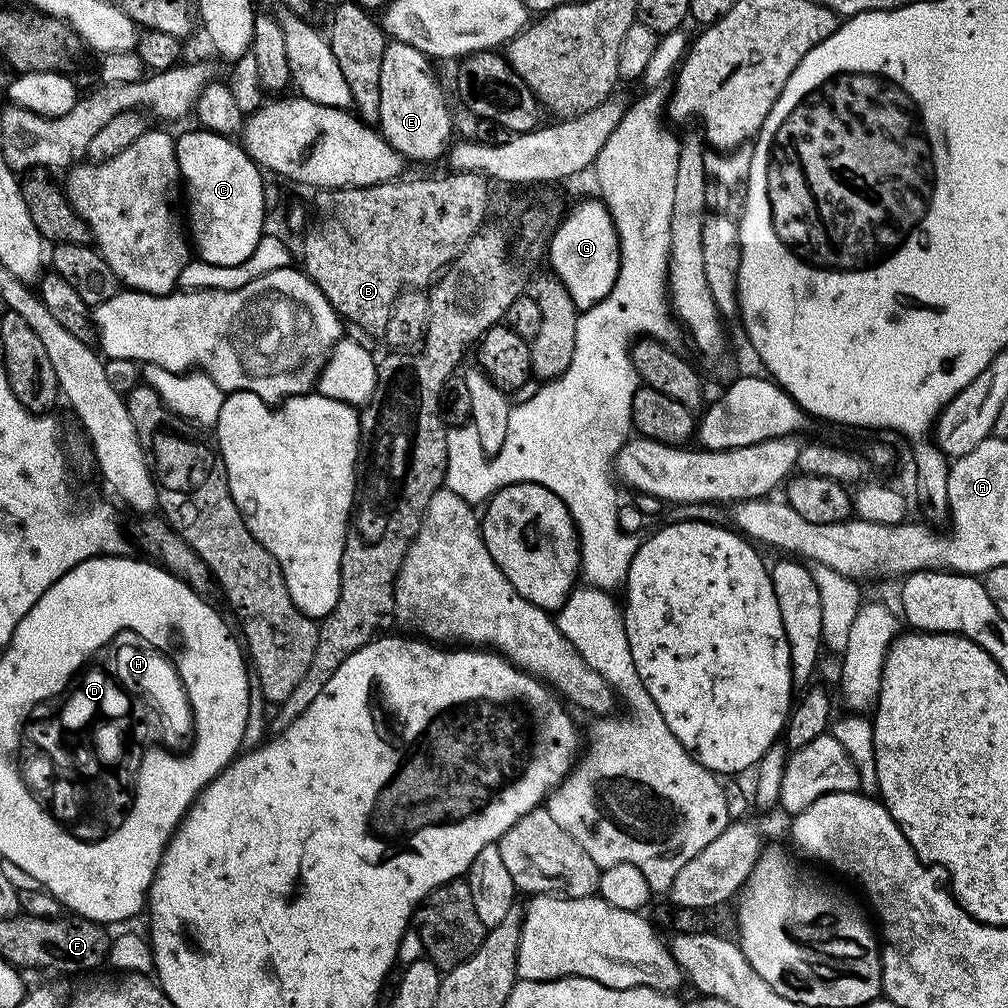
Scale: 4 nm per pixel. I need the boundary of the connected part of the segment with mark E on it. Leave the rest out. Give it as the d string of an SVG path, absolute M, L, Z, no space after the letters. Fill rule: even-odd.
M393 39L385 43L382 54L382 74L378 78L380 93L378 94L378 131L394 150L403 154L405 161L412 160L436 160L447 153L453 143L452 136L452 112L448 109L448 104L444 101L444 92L440 89L440 84L436 81L436 76L432 73L432 65L427 56L424 56L412 45L406 42Z

